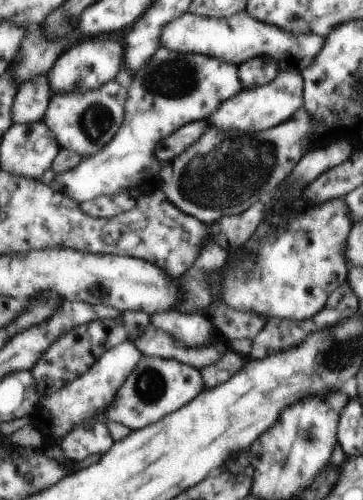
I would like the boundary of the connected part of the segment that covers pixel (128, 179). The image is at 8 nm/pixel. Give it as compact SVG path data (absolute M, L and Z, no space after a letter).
M159 47L150 62L135 72L135 76L132 75L127 89L126 113L115 138L111 138L103 150L91 154L74 169L58 173L51 168L38 180L80 204L109 195L126 194L137 198L142 191L158 190L164 181L161 160L155 158L159 142L191 122L206 120L223 102L241 93L243 85L238 68L218 58L179 54Z

